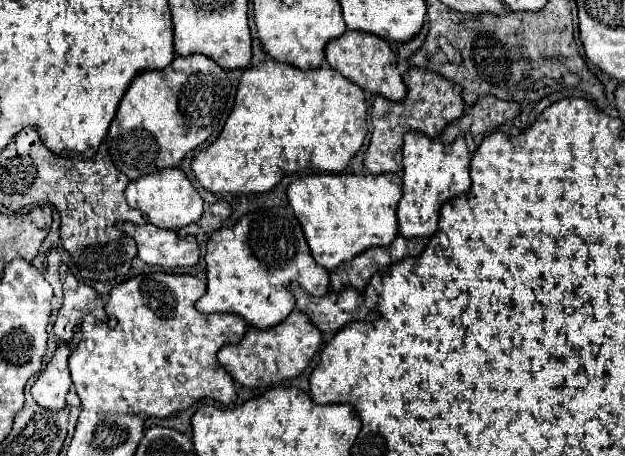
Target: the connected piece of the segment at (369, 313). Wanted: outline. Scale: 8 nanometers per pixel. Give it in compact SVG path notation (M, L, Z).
M292 283L290 289L296 299L296 309L306 313L322 333L334 335L348 323L374 321L378 317L376 311L364 305L362 293L352 287L344 287L340 293L328 291L324 297L308 295L298 283Z

